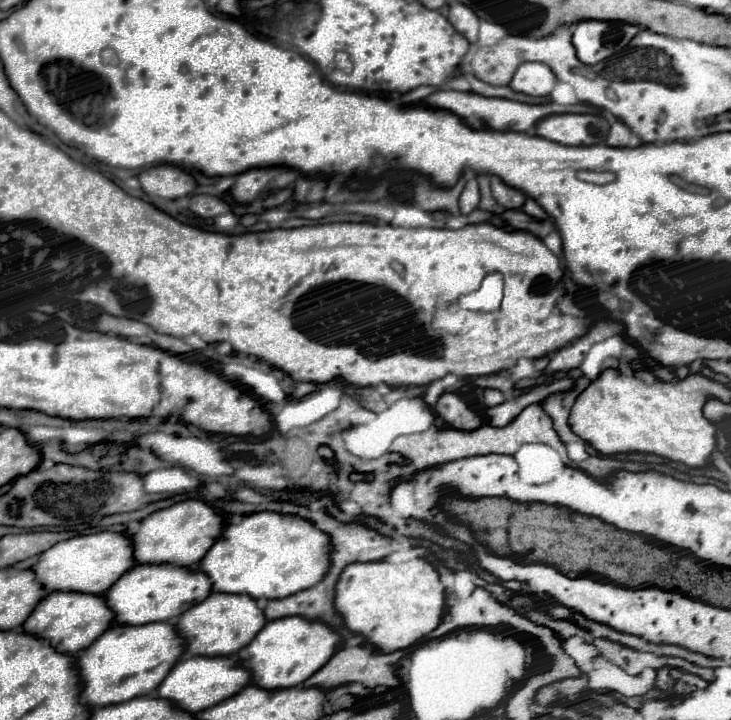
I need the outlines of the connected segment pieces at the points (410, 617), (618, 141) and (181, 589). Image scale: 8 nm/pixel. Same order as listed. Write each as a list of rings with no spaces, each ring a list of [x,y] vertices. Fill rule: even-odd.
[[[422,557],[406,563],[350,563],[336,585],[336,609],[350,631],[362,633],[380,651],[408,649],[434,631],[444,615],[446,593],[438,571]]]
[[[614,121],[610,127],[610,133],[606,137],[606,145],[610,147],[626,147],[630,141],[630,129],[622,121]]]
[[[134,565],[114,587],[110,587],[106,595],[106,603],[116,613],[118,623],[126,625],[142,625],[154,621],[170,621],[172,617],[182,615],[194,607],[194,603],[202,603],[206,595],[212,593],[210,577],[200,569],[174,567],[174,565]]]

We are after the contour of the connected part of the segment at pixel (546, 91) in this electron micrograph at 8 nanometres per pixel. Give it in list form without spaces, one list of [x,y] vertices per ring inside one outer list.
[[[522,63],[514,73],[510,87],[532,97],[546,97],[552,93],[556,83],[556,75],[544,63]]]

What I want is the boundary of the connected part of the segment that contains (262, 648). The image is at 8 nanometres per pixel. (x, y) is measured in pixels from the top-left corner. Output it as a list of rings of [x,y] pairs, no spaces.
[[[282,617],[268,621],[266,627],[238,653],[242,665],[252,673],[254,683],[266,689],[282,689],[302,685],[318,669],[322,669],[340,645],[340,635],[322,621],[304,617]]]

